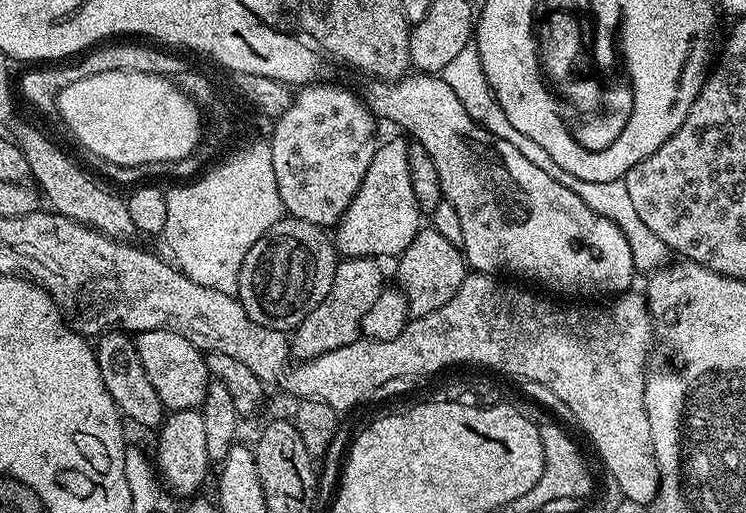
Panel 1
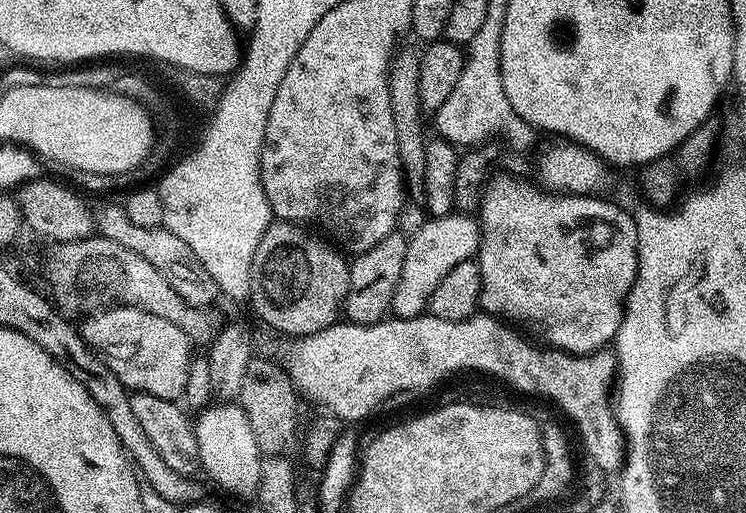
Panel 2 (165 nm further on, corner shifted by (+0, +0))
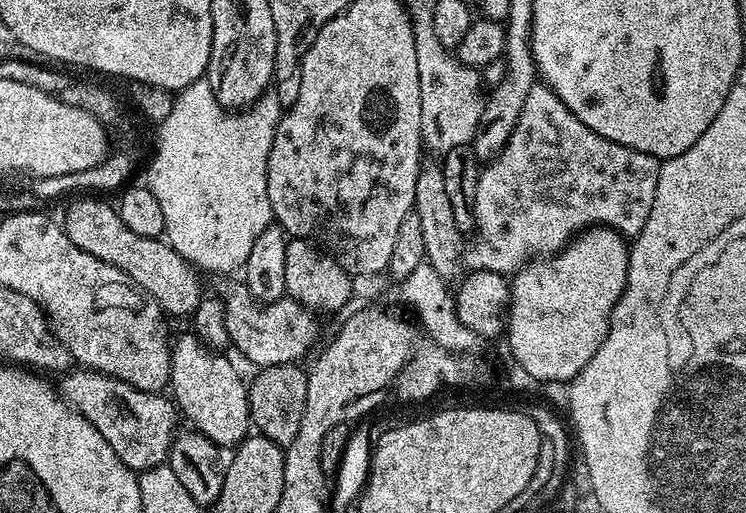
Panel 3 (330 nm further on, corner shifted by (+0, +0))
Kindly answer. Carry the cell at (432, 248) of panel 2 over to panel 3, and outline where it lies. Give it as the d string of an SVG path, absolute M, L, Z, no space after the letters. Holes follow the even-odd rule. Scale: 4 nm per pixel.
M538 82L518 114L518 126L501 152L480 168L472 206L474 235L462 253L462 264L473 272L515 274L529 260L561 252L574 236L588 228L612 228L625 238L634 238L650 216L654 190L658 186L661 161L594 134L544 83Z

